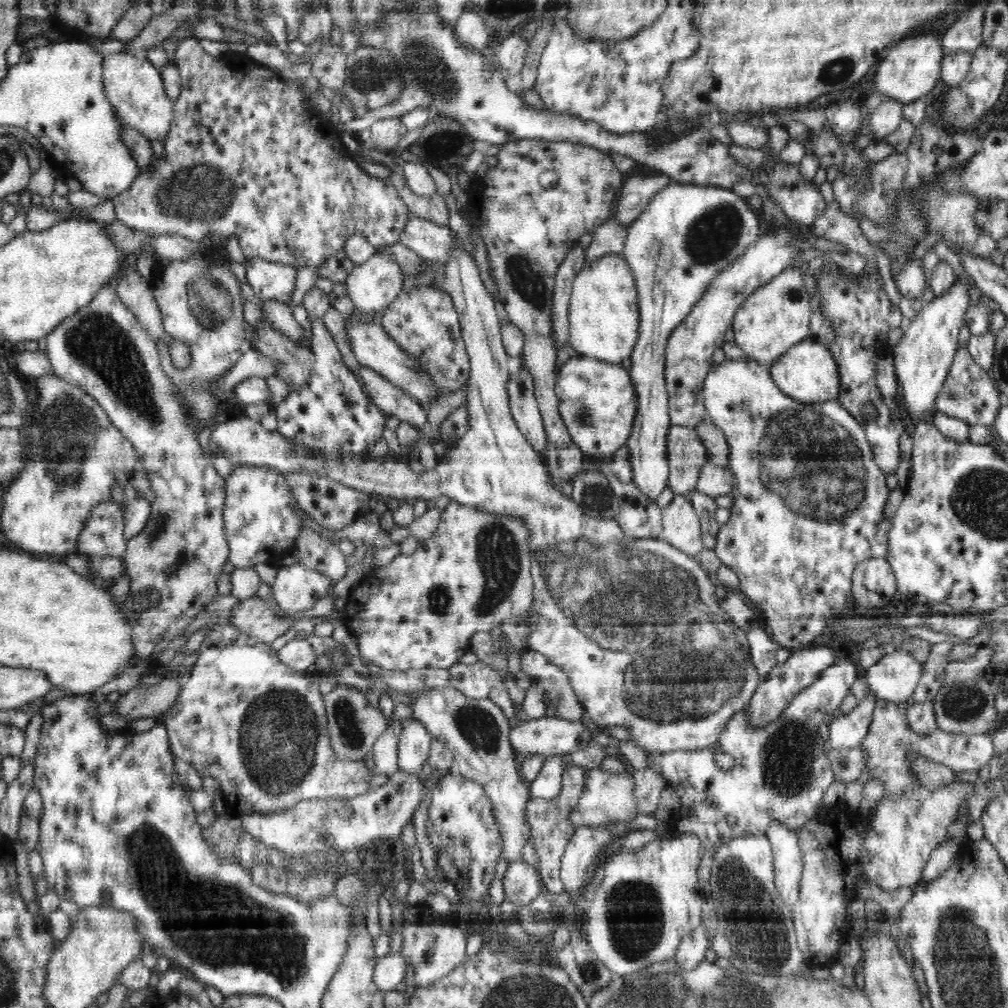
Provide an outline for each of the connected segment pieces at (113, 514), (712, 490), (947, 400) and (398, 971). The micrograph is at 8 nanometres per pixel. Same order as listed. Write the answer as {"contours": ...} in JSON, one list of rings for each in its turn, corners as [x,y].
{"contours":[[[[112,500],[98,504],[92,512],[90,518],[78,538],[77,552],[83,556],[102,556],[122,558],[127,548],[127,540],[124,538],[124,517],[120,506]]],[[[708,460],[699,470],[695,491],[716,498],[730,494],[735,484],[736,477],[728,467],[716,465]]],[[[967,347],[958,348],[946,376],[946,382],[935,398],[936,411],[966,421],[969,425],[980,424],[990,428],[1003,403],[1004,398],[988,372],[970,356]]],[[[388,953],[377,960],[373,970],[374,984],[381,991],[395,990],[400,982],[405,981],[407,970],[408,964],[401,953]]]]}

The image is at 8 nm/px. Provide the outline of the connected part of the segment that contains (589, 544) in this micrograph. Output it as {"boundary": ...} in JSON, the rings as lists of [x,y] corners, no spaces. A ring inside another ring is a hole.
{"boundary":[[[454,235],[454,246],[449,252],[449,261],[443,266],[444,284],[442,291],[449,293],[454,303],[454,308],[460,319],[461,337],[463,338],[467,355],[470,363],[470,380],[467,386],[466,409],[468,409],[468,428],[466,432],[458,438],[457,445],[446,454],[445,459],[438,461],[436,468],[429,471],[420,471],[418,473],[411,470],[407,462],[402,460],[388,460],[386,462],[377,462],[374,459],[349,461],[324,461],[322,457],[316,457],[312,453],[308,453],[306,448],[292,440],[282,436],[279,432],[271,432],[267,430],[260,421],[256,421],[248,415],[242,415],[229,419],[222,424],[212,424],[210,429],[210,440],[213,440],[217,446],[221,448],[224,456],[231,460],[234,464],[244,463],[248,465],[266,465],[268,467],[276,467],[276,469],[284,472],[300,472],[305,471],[314,475],[331,478],[349,486],[350,488],[364,491],[376,497],[391,497],[396,499],[405,499],[410,505],[418,497],[422,497],[428,501],[436,500],[442,494],[450,498],[450,501],[464,503],[490,511],[490,513],[500,513],[500,515],[512,515],[518,517],[526,523],[526,527],[530,529],[530,547],[531,554],[531,574],[534,579],[534,603],[530,613],[538,615],[536,628],[530,635],[530,649],[546,656],[550,664],[556,664],[566,675],[568,675],[572,691],[575,692],[583,707],[584,713],[588,714],[588,718],[594,721],[594,725],[598,728],[610,728],[613,726],[626,727],[629,730],[631,740],[648,753],[667,753],[673,750],[696,750],[708,748],[716,744],[719,734],[726,728],[726,724],[732,720],[734,714],[738,714],[740,710],[747,710],[750,699],[755,693],[756,687],[759,685],[758,670],[753,665],[750,657],[750,646],[746,639],[745,632],[736,625],[736,622],[729,618],[729,615],[718,605],[714,590],[716,590],[716,581],[702,569],[699,559],[690,556],[680,549],[669,545],[663,538],[654,539],[652,537],[644,537],[636,539],[624,535],[621,526],[614,519],[604,519],[600,517],[590,516],[574,502],[570,497],[562,493],[561,489],[555,486],[549,480],[547,470],[541,460],[541,454],[532,448],[532,445],[526,440],[526,437],[520,432],[516,421],[512,418],[509,402],[508,402],[508,355],[501,339],[500,323],[498,322],[498,314],[494,309],[496,297],[490,295],[482,280],[480,279],[480,271],[472,259],[472,255],[468,253],[465,245],[459,236]]]}

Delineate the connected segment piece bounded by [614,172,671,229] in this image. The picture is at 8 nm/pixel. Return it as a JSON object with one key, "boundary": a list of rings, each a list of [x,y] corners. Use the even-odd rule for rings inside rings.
{"boundary":[[[662,173],[640,174],[625,180],[617,198],[616,214],[614,217],[630,228],[652,200],[652,197],[668,186],[671,179]]]}

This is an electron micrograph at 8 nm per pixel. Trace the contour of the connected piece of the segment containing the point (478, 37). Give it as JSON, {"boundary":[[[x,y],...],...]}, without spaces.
{"boundary":[[[465,9],[456,21],[454,31],[458,40],[470,49],[482,51],[488,43],[488,30],[478,11]]]}

